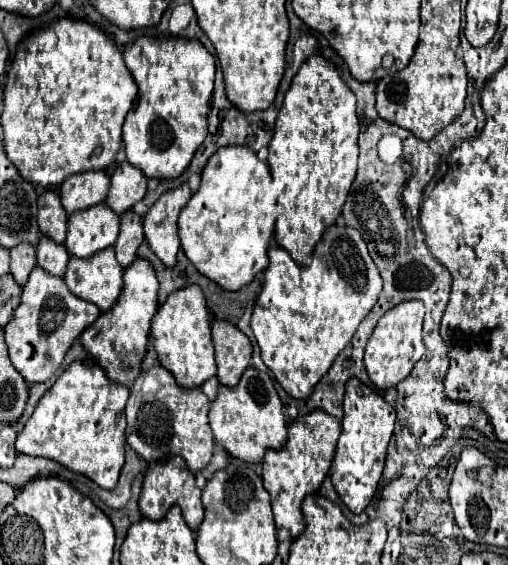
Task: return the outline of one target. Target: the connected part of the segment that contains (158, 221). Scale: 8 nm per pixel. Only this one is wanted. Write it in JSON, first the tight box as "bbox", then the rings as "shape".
{"bbox":[143,187,193,267],"shape":[[[177,187],[165,191],[143,219],[147,243],[167,267],[175,265],[175,255],[179,251],[177,217],[181,209],[189,203],[191,195],[193,193],[189,187]]]}

